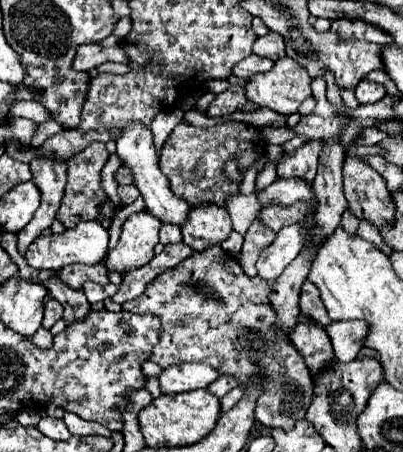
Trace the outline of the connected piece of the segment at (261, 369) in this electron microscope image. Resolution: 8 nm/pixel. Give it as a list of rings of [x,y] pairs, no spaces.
[[[210,246],[180,262],[180,266],[164,270],[164,274],[148,282],[146,298],[130,300],[122,308],[160,318],[160,338],[152,348],[150,360],[162,368],[182,362],[204,362],[220,370],[220,374],[236,378],[242,390],[248,390],[250,380],[264,378],[254,418],[268,428],[290,430],[296,420],[304,418],[314,384],[304,358],[300,358],[290,338],[272,330],[276,310],[268,302],[268,294],[270,286],[266,280],[246,276],[232,256],[220,246]]]

